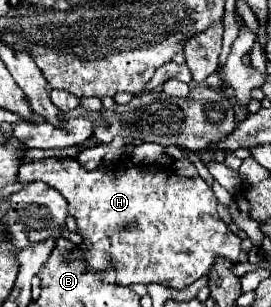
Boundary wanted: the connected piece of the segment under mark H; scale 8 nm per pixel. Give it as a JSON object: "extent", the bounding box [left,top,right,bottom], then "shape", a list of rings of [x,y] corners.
{"extent":[19,157,241,289],"shape":[[[47,157],[23,163],[19,169],[19,181],[23,185],[43,181],[63,193],[70,207],[69,213],[77,219],[79,235],[85,239],[83,249],[87,263],[93,269],[103,269],[103,265],[111,261],[117,269],[119,285],[161,283],[167,287],[183,289],[197,281],[201,275],[207,275],[217,257],[237,263],[241,253],[241,239],[233,231],[227,231],[229,227],[221,221],[217,213],[217,197],[213,195],[211,187],[201,177],[179,177],[170,168],[145,173],[143,167],[146,166],[131,163],[131,159],[121,159],[121,165],[101,161],[97,169],[87,171],[77,159]]]}

